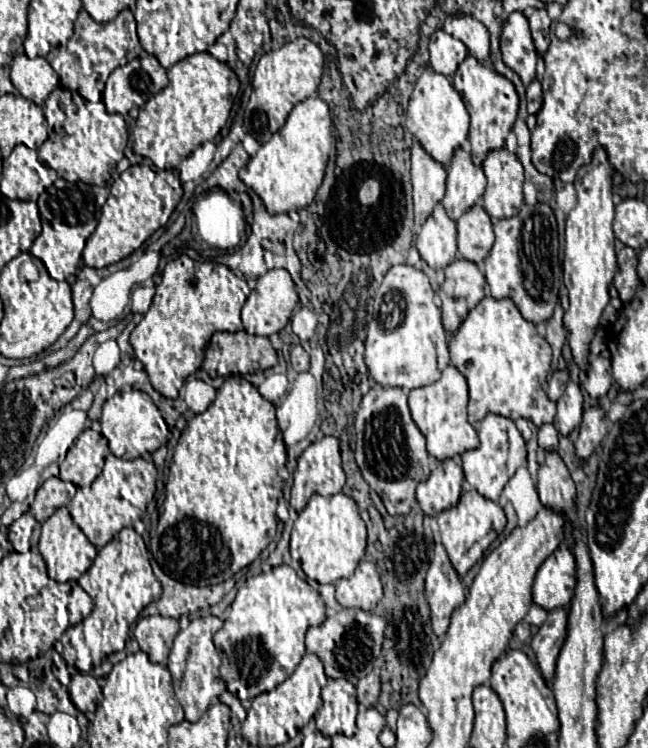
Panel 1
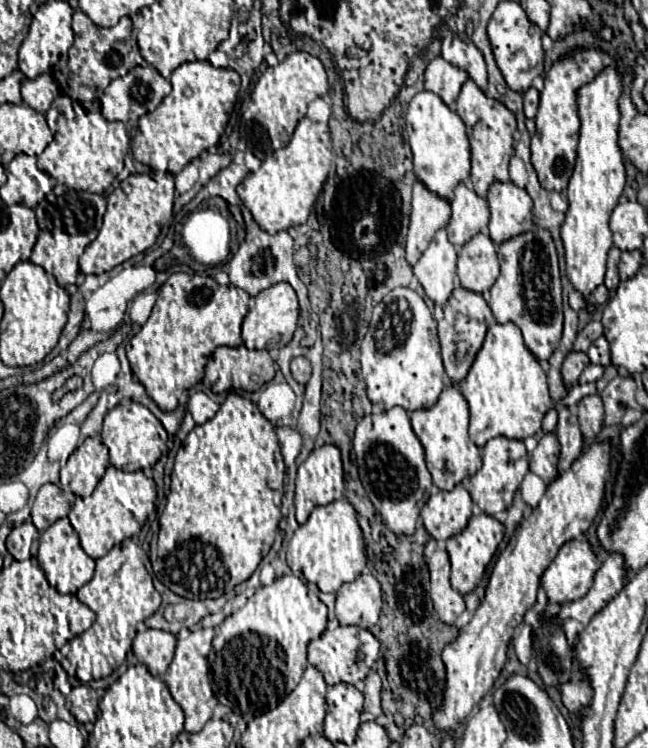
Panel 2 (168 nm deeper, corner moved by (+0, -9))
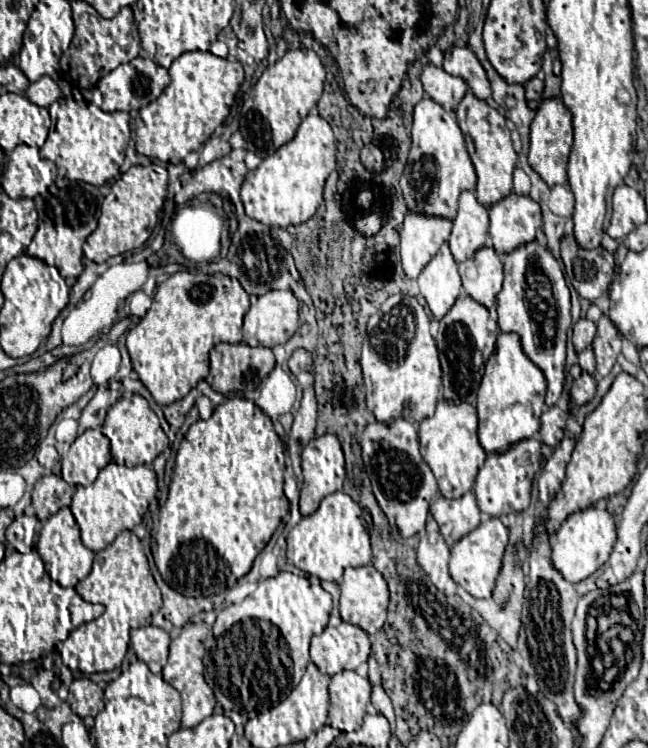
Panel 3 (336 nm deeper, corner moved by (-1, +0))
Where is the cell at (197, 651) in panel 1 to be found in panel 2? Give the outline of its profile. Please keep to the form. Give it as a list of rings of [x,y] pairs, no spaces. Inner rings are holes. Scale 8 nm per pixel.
[[[201,628],[191,632],[187,638],[177,640],[177,648],[175,648],[175,658],[169,664],[163,682],[167,684],[173,700],[183,708],[185,712],[185,730],[187,732],[199,732],[207,720],[216,718],[221,719],[228,714],[231,709],[222,705],[211,690],[209,684],[209,664],[207,664],[207,654],[211,650],[211,640],[213,640],[213,628]]]

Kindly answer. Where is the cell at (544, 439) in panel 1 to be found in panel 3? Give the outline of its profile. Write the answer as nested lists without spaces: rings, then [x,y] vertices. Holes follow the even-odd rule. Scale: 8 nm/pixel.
[[[536,239],[504,255],[504,285],[498,293],[498,325],[502,331],[520,335],[528,359],[538,365],[548,381],[546,405],[552,407],[562,397],[566,333],[570,327],[570,291],[562,269],[548,247]]]

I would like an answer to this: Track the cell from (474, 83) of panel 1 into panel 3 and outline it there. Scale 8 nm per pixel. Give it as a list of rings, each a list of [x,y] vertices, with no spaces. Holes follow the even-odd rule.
[[[466,93],[456,109],[456,119],[466,137],[470,159],[476,167],[476,175],[478,175],[476,197],[488,209],[492,203],[500,201],[512,191],[512,171],[518,161],[518,155],[510,139],[510,129],[506,125],[506,117],[498,109],[490,107],[486,101],[480,101],[474,93]]]

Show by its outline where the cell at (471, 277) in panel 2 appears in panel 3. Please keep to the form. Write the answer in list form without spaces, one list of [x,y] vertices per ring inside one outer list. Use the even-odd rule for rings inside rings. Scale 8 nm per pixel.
[[[494,247],[478,249],[472,257],[458,263],[464,291],[478,303],[492,307],[502,287],[502,261]]]

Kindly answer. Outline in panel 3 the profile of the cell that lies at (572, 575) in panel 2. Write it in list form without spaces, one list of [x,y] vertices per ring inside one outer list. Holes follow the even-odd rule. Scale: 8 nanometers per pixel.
[[[592,507],[586,511],[578,511],[570,515],[556,533],[556,539],[552,543],[552,565],[568,583],[580,583],[608,561],[614,543],[616,525],[606,509]]]

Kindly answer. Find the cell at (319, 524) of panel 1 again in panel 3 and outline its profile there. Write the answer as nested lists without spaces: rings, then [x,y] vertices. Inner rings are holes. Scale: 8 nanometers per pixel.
[[[342,491],[324,497],[318,509],[312,515],[302,517],[300,523],[288,533],[286,557],[298,569],[316,575],[322,581],[336,583],[340,581],[346,567],[370,565],[372,550],[360,505]]]

